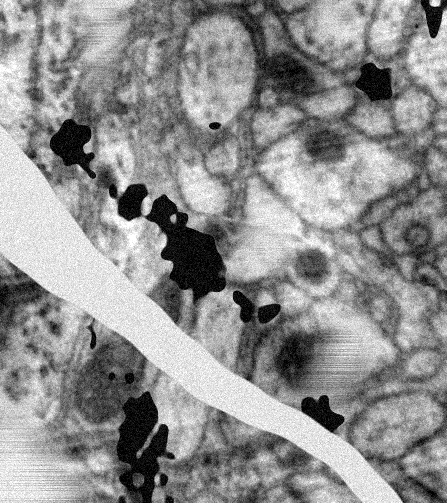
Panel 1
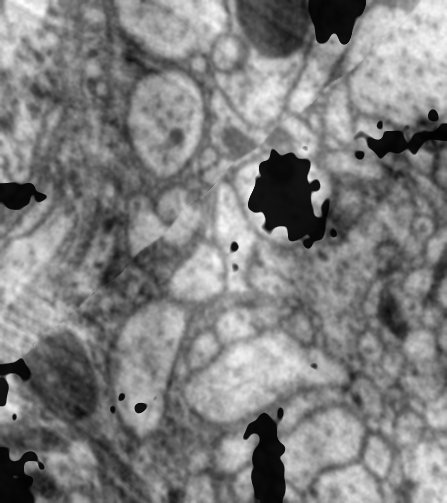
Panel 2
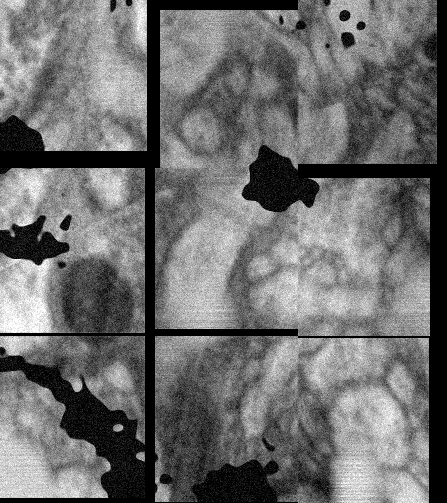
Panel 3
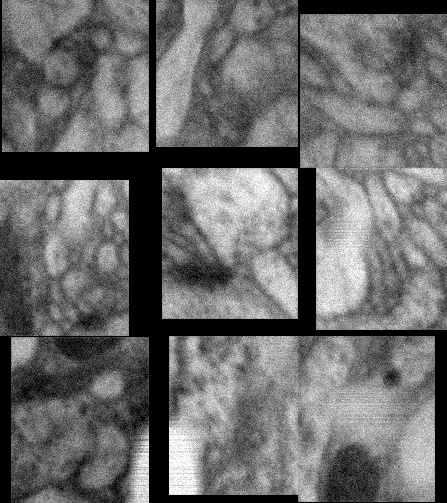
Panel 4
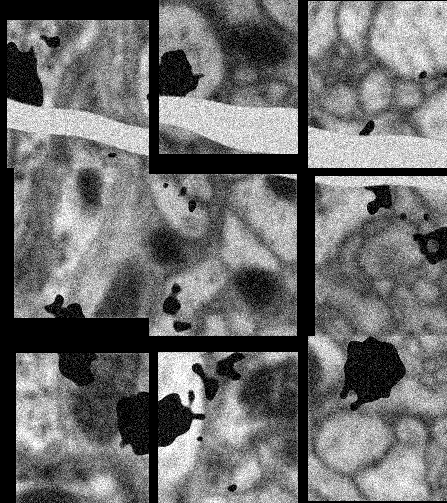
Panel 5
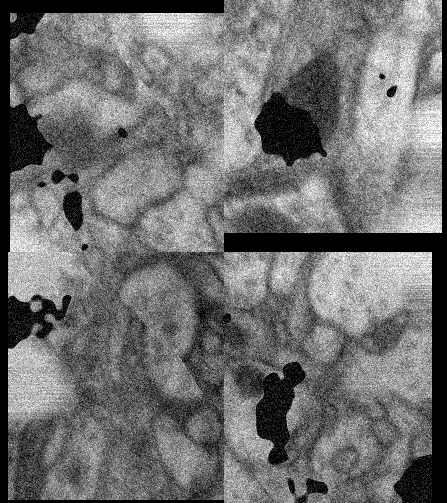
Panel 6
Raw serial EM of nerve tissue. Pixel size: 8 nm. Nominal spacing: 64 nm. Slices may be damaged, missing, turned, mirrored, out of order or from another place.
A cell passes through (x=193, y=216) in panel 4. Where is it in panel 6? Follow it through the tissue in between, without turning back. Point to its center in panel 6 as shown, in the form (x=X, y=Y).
(x=176, y=230)

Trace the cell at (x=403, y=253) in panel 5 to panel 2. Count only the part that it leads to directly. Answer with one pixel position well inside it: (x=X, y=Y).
(x=332, y=280)

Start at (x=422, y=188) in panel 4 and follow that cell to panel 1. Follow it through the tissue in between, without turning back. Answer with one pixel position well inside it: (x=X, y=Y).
(x=412, y=112)

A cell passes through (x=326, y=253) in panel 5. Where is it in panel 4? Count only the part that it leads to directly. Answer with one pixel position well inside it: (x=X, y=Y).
(x=331, y=269)

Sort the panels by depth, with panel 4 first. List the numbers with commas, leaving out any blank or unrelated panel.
4, 3, 2, 6, 1, 5

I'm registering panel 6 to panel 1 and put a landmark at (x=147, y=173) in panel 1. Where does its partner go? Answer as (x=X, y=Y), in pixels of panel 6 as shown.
(x=123, y=449)

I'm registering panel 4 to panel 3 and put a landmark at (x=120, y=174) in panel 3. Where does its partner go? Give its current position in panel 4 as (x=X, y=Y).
(x=423, y=357)

